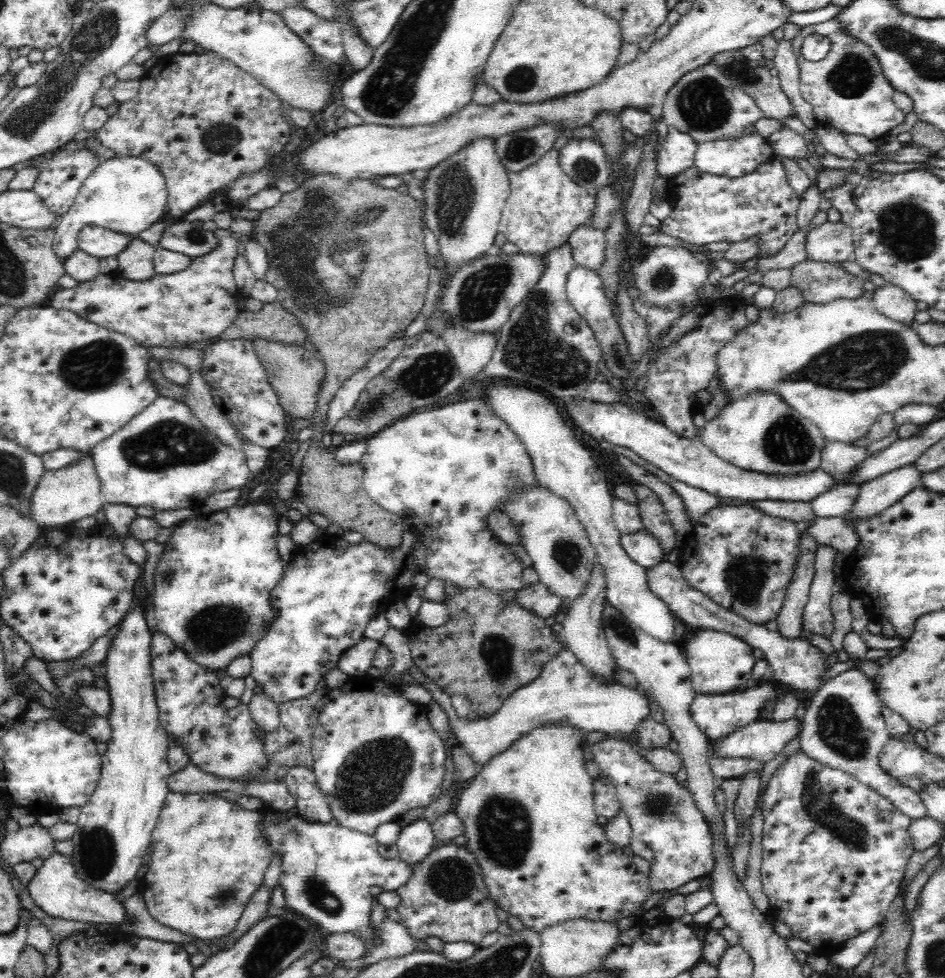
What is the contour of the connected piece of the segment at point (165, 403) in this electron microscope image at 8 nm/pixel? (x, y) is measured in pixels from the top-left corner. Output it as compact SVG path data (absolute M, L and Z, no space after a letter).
M162 395L156 397L156 400L154 400L148 408L140 412L140 414L132 418L132 420L129 420L128 424L125 424L118 432L115 432L112 436L96 444L90 453L94 459L94 464L96 465L96 470L101 480L101 495L104 504L125 504L133 507L148 506L148 508L153 508L158 512L161 510L180 510L181 508L192 509L199 507L203 500L208 498L210 494L224 492L224 490L232 490L233 488L240 488L252 478L251 471L246 465L246 455L244 452L237 451L236 449L232 449L232 447L222 444L222 441L218 440L218 438L202 424L202 421L196 417L196 413L185 403L174 401Z

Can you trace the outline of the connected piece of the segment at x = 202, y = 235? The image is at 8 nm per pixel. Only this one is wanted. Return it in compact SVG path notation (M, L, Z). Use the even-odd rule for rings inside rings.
M187 220L167 223L157 244L157 247L164 250L185 254L191 258L210 252L214 246L214 231L205 230L202 225L194 226L194 222Z

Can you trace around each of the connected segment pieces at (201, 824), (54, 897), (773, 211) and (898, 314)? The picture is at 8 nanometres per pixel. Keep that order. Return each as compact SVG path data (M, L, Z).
M169 793L152 832L148 848L151 860L138 890L152 918L165 927L202 940L228 934L236 926L251 897L263 886L264 872L273 857L266 839L262 837L262 828L263 817L259 812L246 810L212 793Z
M52 853L48 858L43 859L42 865L36 868L27 887L28 895L34 904L54 918L91 924L116 924L118 926L126 920L124 905L117 902L113 894L103 892L80 880L76 874L73 860L62 853Z
M779 157L761 164L754 172L749 172L740 178L714 176L700 172L693 166L680 173L675 179L668 180L668 185L674 200L673 209L658 230L668 236L680 238L684 242L705 245L726 240L726 242L735 243L750 238L750 236L759 236L759 240L761 240L759 252L775 255L797 231L796 211L799 200L796 197L797 193L790 188L784 176L784 165Z
M886 283L876 287L871 303L876 310L890 320L907 323L915 328L914 315L917 311L917 301L908 295L902 288Z

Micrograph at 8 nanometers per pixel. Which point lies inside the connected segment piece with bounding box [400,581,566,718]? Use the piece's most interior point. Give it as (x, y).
(490, 646)

